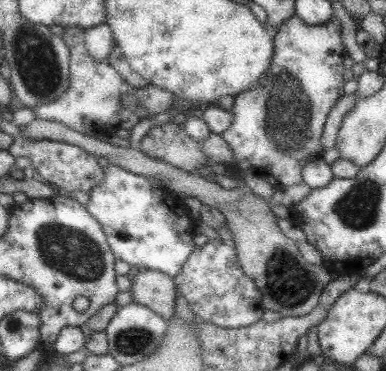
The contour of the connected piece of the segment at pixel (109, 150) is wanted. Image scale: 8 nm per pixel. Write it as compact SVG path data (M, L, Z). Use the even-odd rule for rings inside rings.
M35 118L25 125L25 131L19 130L19 135L34 140L50 139L76 145L87 153L106 157L109 164L125 168L125 171L147 178L169 180L170 188L173 188L172 193L175 193L179 199L196 197L202 204L218 209L232 231L240 268L253 280L254 286L260 293L258 304L262 310L275 311L281 316L305 316L318 304L325 284L337 277L337 274L327 270L323 265L310 264L304 259L294 241L275 225L275 220L278 218L273 215L268 206L269 197L256 196L245 183L239 187L224 189L217 182L209 182L197 173L187 173L185 169L173 167L164 160L151 159L140 149L114 146L93 136L72 131L56 121Z

